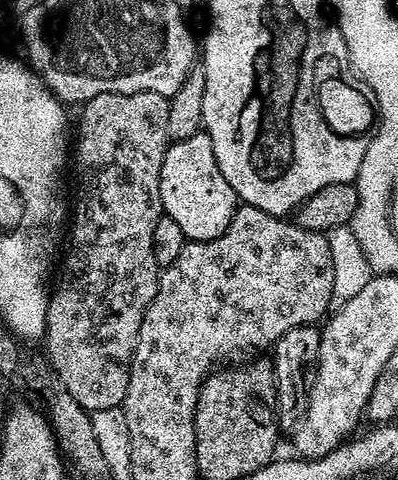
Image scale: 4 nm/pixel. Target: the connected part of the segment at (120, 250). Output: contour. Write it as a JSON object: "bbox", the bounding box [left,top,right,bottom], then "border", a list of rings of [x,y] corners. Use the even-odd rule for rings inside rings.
{"bbox":[42,91,169,413],"border":[[[154,91],[141,93],[100,93],[94,99],[83,102],[80,113],[80,130],[74,133],[74,165],[80,172],[80,198],[74,201],[74,212],[70,217],[70,233],[72,229],[72,250],[64,261],[64,274],[60,282],[55,282],[48,299],[46,311],[46,331],[42,338],[42,346],[48,354],[46,360],[52,369],[62,379],[66,390],[81,404],[88,413],[118,408],[123,406],[126,399],[126,387],[130,383],[130,367],[132,356],[138,343],[138,331],[142,327],[142,319],[154,299],[160,286],[161,266],[154,259],[154,227],[162,216],[160,208],[160,172],[164,162],[164,153],[169,147],[168,132],[166,131],[166,115],[168,114],[168,98],[158,95]]]}

